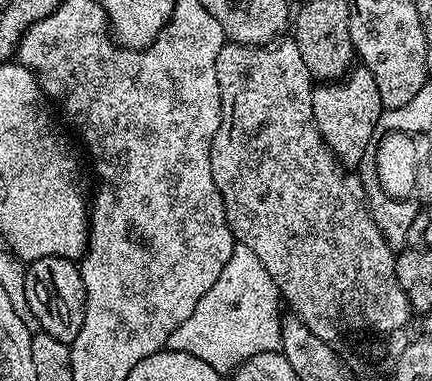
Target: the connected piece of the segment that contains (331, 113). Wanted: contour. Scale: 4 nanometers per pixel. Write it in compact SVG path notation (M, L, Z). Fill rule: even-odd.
M357 67L342 80L318 84L311 95L311 103L319 135L333 150L337 160L346 167L360 166L383 112L379 87L375 87L375 79L369 70Z

